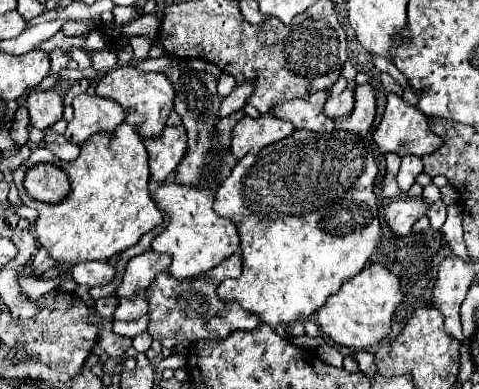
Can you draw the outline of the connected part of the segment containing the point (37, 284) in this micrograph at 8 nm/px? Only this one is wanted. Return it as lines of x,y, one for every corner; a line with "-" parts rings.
24,272
19,273
18,277
22,292
32,300
36,300
52,290
57,290
60,282
68,279
68,276
64,274
55,279
41,280
28,276

